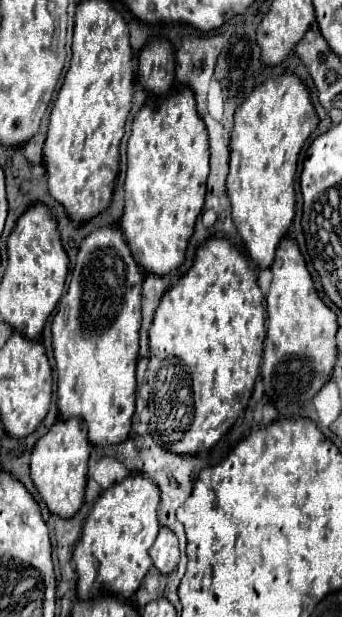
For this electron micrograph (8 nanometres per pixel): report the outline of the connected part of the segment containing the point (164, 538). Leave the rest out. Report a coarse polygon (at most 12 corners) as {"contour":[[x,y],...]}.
{"contour":[[161,527],[149,549],[161,575],[179,563],[179,543],[171,529]]}

